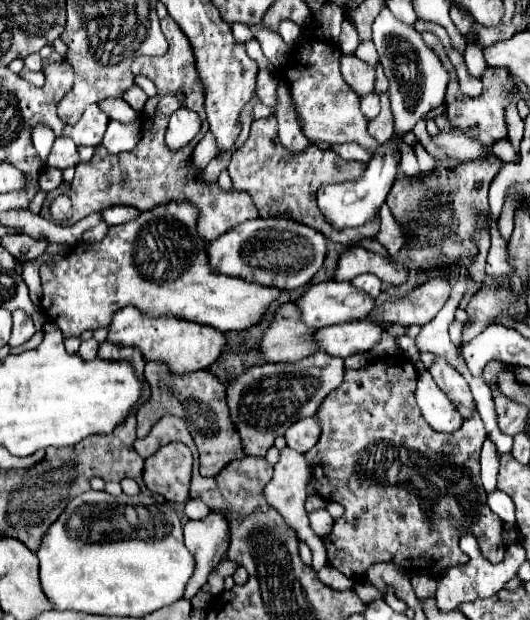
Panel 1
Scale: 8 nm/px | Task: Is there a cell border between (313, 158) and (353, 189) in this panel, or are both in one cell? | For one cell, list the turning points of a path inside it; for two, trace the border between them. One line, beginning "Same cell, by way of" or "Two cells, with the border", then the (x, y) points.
Two cells, with the border (366, 163), (366, 168), (358, 178), (332, 184), (323, 184), (318, 187), (316, 203), (324, 217)

